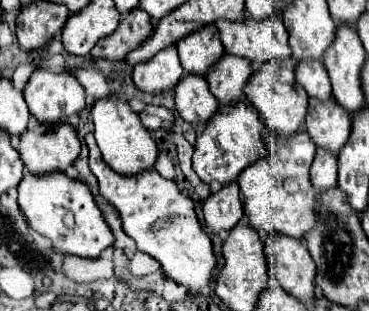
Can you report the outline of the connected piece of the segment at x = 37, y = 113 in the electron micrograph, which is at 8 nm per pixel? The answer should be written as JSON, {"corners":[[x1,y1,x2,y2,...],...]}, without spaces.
{"corners":[[35,68,23,96,29,112,45,126,67,122,73,114,79,114,85,108,83,86,69,72,53,74,49,70]]}

